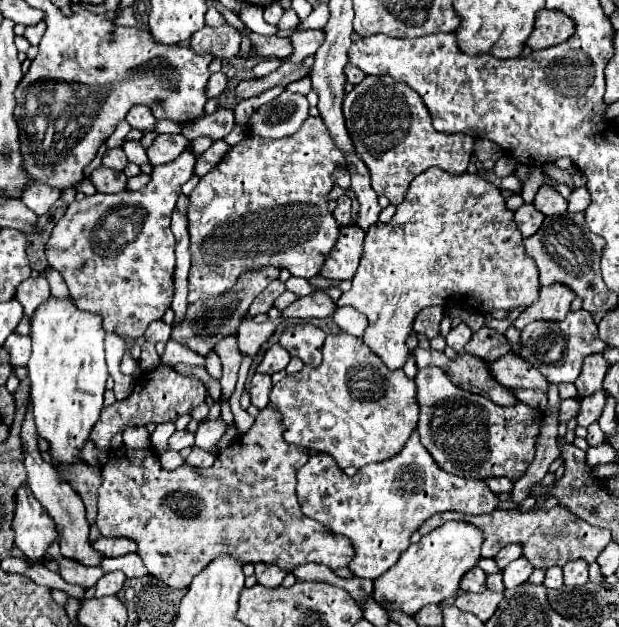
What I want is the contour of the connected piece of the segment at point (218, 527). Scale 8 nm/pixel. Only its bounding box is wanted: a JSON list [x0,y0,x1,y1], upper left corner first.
[97,405,353,589]

